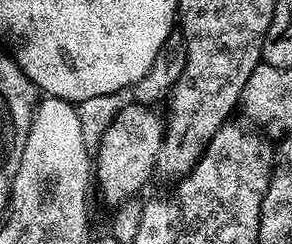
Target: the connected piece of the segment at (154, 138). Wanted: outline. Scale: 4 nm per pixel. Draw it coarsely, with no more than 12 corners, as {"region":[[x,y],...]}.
{"region":[[124,105],[98,140],[93,178],[116,208],[156,173],[165,118]]}

